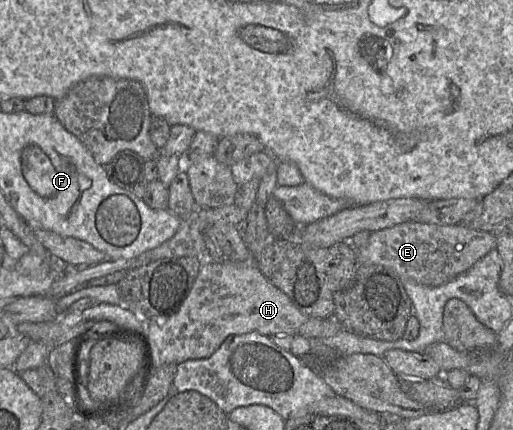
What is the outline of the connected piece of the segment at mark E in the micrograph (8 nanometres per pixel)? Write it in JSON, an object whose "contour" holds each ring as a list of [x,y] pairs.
{"contour":[[[407,221],[370,233],[368,244],[356,249],[359,263],[382,265],[398,276],[407,276],[425,286],[440,286],[470,269],[495,249],[497,235],[464,224],[439,225]]]}

